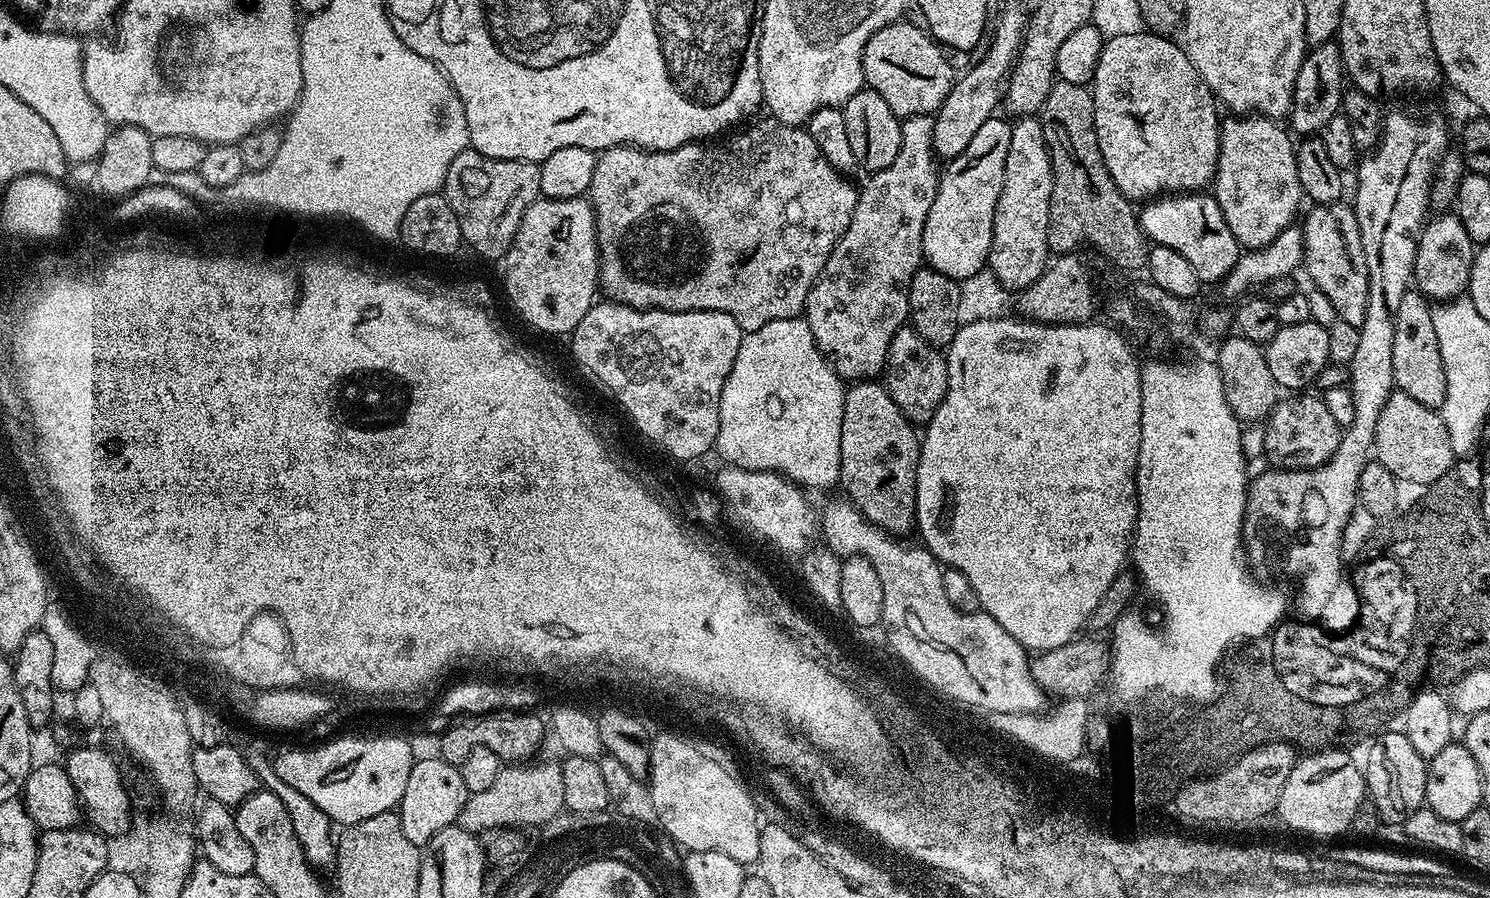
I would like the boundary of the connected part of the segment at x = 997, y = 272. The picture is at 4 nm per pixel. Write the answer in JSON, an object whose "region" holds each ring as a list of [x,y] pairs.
{"region":[[[1028,114],[1017,120],[1020,121],[1012,124],[1010,150],[1006,150],[1006,174],[1002,178],[1002,194],[998,194],[998,206],[994,210],[992,245],[987,262],[987,267],[996,276],[996,280],[1008,290],[1028,288],[1050,263],[1050,154],[1039,119]]]}

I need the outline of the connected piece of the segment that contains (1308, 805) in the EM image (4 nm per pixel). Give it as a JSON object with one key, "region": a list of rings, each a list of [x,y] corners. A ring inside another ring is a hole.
{"region":[[[1316,750],[1297,759],[1297,770],[1288,782],[1283,798],[1284,819],[1295,824],[1293,833],[1340,836],[1351,829],[1356,811],[1366,800],[1366,781],[1364,776],[1357,776],[1357,761],[1344,752],[1347,751]]]}

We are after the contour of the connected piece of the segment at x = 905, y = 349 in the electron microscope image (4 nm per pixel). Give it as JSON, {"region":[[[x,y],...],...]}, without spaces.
{"region":[[[905,326],[898,330],[898,334],[894,334],[894,342],[890,342],[887,376],[886,387],[894,402],[898,402],[898,410],[902,410],[902,414],[906,414],[913,425],[927,425],[948,389],[948,361],[945,353],[937,345],[926,342],[926,338],[917,334],[915,328]]]}

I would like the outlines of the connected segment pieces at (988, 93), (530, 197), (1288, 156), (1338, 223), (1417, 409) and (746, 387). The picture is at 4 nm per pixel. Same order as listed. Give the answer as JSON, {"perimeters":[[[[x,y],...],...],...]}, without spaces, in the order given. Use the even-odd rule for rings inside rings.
{"perimeters":[[[[1013,6],[1004,8],[999,19],[995,21],[996,30],[993,34],[991,31],[990,39],[987,41],[988,49],[985,57],[973,63],[970,67],[972,69],[961,80],[959,77],[953,83],[950,94],[946,94],[942,106],[936,111],[932,121],[934,126],[932,150],[941,161],[947,162],[962,154],[962,150],[966,150],[974,134],[978,134],[982,122],[993,119],[997,115],[996,107],[1002,104],[1002,93],[1006,88],[1008,73],[1012,71],[1013,63],[1020,53],[1024,31],[1028,28],[1028,18],[1029,13],[1023,12],[1020,8],[1013,8]]],[[[465,150],[450,162],[450,170],[442,185],[442,195],[450,202],[450,210],[458,218],[460,234],[465,245],[473,244],[480,256],[499,261],[510,250],[514,234],[522,222],[522,214],[540,196],[540,166],[530,160],[499,160],[483,156],[475,150]]],[[[1240,114],[1229,117],[1220,125],[1220,153],[1214,177],[1214,195],[1226,218],[1226,226],[1230,226],[1230,234],[1234,234],[1241,249],[1265,248],[1274,242],[1274,238],[1278,238],[1278,234],[1282,234],[1282,230],[1293,227],[1295,220],[1292,219],[1302,201],[1294,140],[1287,131],[1284,133],[1280,129],[1281,125],[1275,120],[1245,118]]],[[[1337,202],[1332,204],[1316,204],[1310,207],[1312,209],[1308,212],[1308,217],[1305,218],[1304,224],[1302,223],[1302,231],[1304,233],[1304,262],[1302,265],[1303,271],[1308,271],[1308,276],[1313,280],[1315,291],[1326,294],[1326,298],[1330,298],[1331,304],[1334,306],[1337,317],[1339,319],[1350,322],[1351,324],[1359,326],[1366,318],[1366,298],[1368,297],[1368,267],[1366,266],[1366,250],[1362,250],[1362,234],[1358,230],[1358,218],[1355,211],[1351,207],[1348,208],[1344,202]]],[[[1393,390],[1390,398],[1386,398],[1386,406],[1382,406],[1382,415],[1378,418],[1376,427],[1374,456],[1378,463],[1386,466],[1386,470],[1390,470],[1390,474],[1396,476],[1397,481],[1405,485],[1406,483],[1430,485],[1438,478],[1445,476],[1454,463],[1450,434],[1446,434],[1446,422],[1440,417],[1439,411],[1430,406],[1422,406],[1422,402],[1417,402],[1415,398],[1410,398],[1410,394],[1399,390]]],[[[782,318],[766,322],[766,326],[745,335],[738,346],[738,358],[734,358],[734,366],[722,386],[715,451],[720,451],[724,462],[733,468],[779,472],[804,490],[835,485],[840,478],[845,391],[845,381],[820,353],[807,319]]]]}

